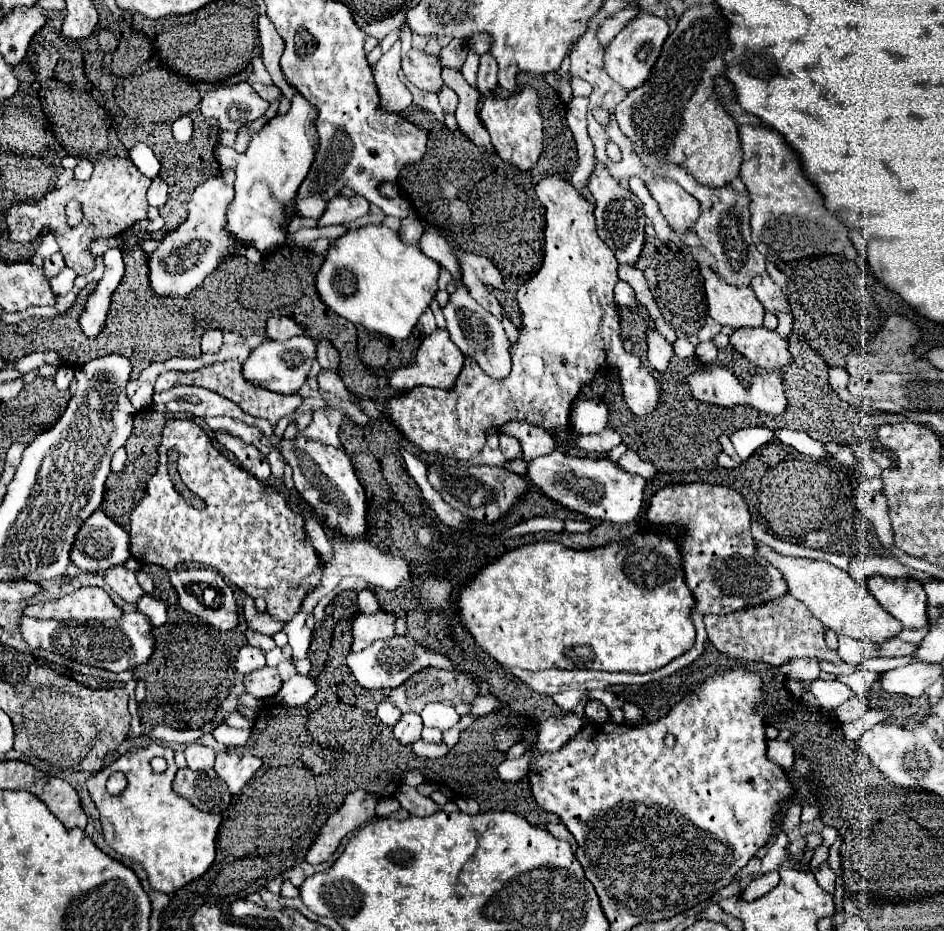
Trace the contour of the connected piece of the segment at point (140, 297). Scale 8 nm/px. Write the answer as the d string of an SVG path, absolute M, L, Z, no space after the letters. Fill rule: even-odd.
M133 228L123 234L123 258L127 268L131 268L123 282L119 284L117 294L111 296L111 306L107 312L107 322L103 324L101 332L95 338L87 338L83 330L53 330L57 336L57 350L65 362L65 366L79 368L91 362L97 356L107 354L121 354L131 362L131 380L137 380L141 370L151 362L165 362L173 356L179 358L193 358L199 356L199 342L205 328L219 328L223 332L235 332L241 338L251 334L265 336L265 322L271 316L287 316L301 324L309 338L315 342L329 340L341 356L341 366L337 374L341 380L361 380L365 376L365 366L357 354L357 338L351 344L351 330L353 324L333 316L331 312L331 326L329 326L329 310L321 304L315 292L313 276L319 272L323 264L323 256L313 254L307 248L297 246L279 246L275 252L269 252L269 258L263 258L259 264L249 262L245 256L233 258L233 276L227 276L225 268L217 268L207 276L207 280L187 298L183 300L167 300L163 296L155 296L151 286L147 284L149 272L149 254L143 252L141 242L153 238L151 232ZM131 240L135 240L133 246ZM331 330L331 336L329 336ZM339 340L339 344L337 344Z

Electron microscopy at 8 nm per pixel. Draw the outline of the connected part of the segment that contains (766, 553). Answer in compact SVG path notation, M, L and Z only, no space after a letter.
M757 544L757 552L783 574L789 586L789 594L799 602L803 602L835 634L857 638L861 642L879 644L883 640L897 636L897 632L903 628L899 620L895 620L889 612L885 612L879 606L879 602L871 596L871 592L863 584L855 582L845 570L829 562L783 556L765 544Z

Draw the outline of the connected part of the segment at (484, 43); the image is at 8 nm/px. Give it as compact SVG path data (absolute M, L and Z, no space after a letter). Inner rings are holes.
M477 34L477 36L469 38L469 48L475 50L477 54L485 54L489 50L489 42L491 42L491 38L487 34Z

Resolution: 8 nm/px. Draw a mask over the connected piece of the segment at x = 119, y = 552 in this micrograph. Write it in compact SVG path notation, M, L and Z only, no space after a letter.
M103 510L87 518L71 550L71 562L87 572L103 572L129 558L129 534L107 518Z

